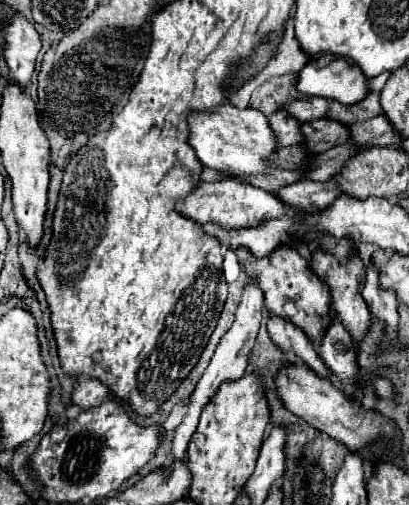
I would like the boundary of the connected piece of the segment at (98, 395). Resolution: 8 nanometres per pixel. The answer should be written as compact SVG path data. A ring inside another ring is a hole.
M78 379L70 395L72 405L78 405L80 409L98 407L108 399L110 399L110 391L96 379Z

